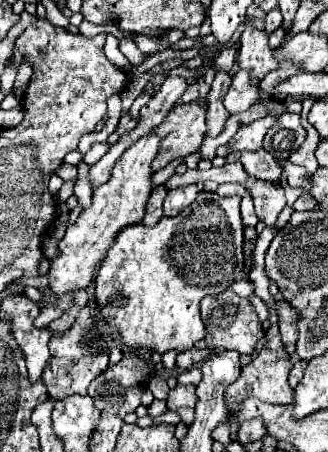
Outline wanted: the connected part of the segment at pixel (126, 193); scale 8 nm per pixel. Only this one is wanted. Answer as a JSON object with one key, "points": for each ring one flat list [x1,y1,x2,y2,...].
{"points":[[149,131,137,141,133,141,133,145,115,163,111,171,111,179,105,185,95,189,91,207,85,209,71,227,67,227,65,237,59,241,59,257,53,261,51,273,49,273,49,287,55,293,57,303,51,307,45,305,43,301,39,303,41,315,35,321,37,327,47,327,49,321,61,317,61,313,69,309,71,305,69,291,85,289,89,285,89,281,95,277,95,265,105,257,119,229,131,223,141,223,145,215,145,201,149,201,153,191,151,163,157,157,159,147,161,147,161,137,157,137,155,131]]}

